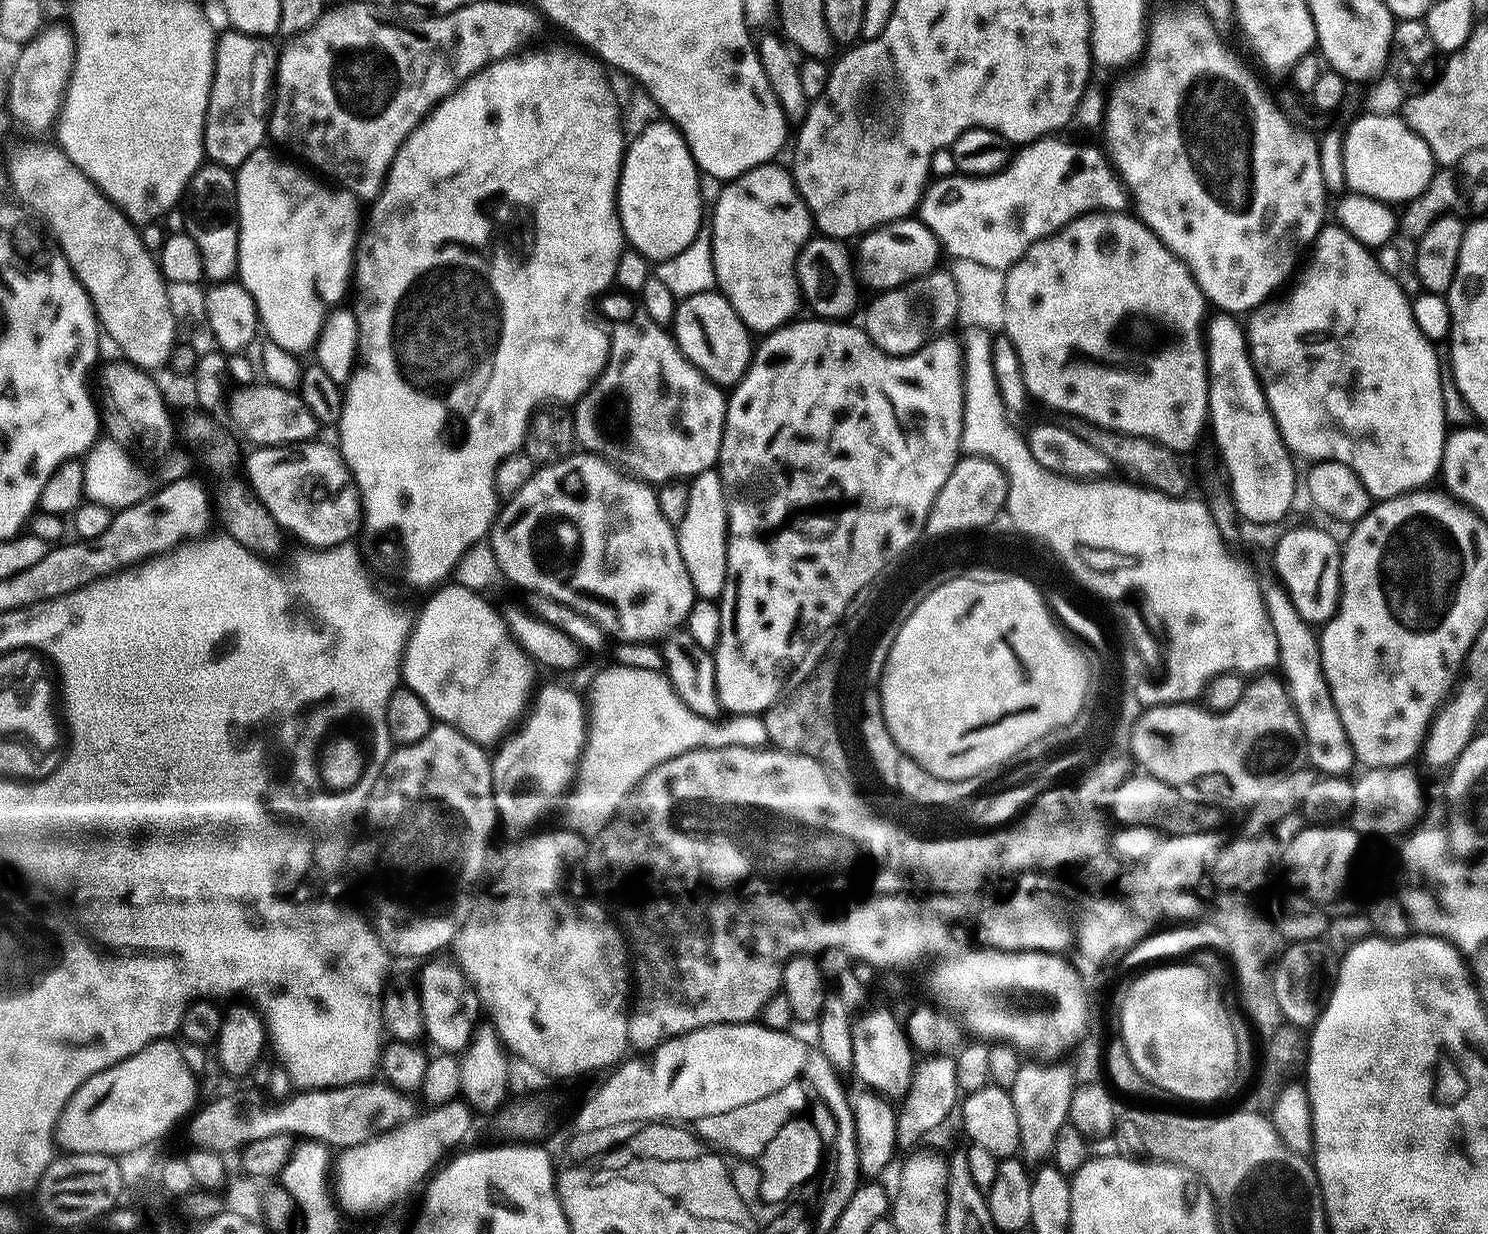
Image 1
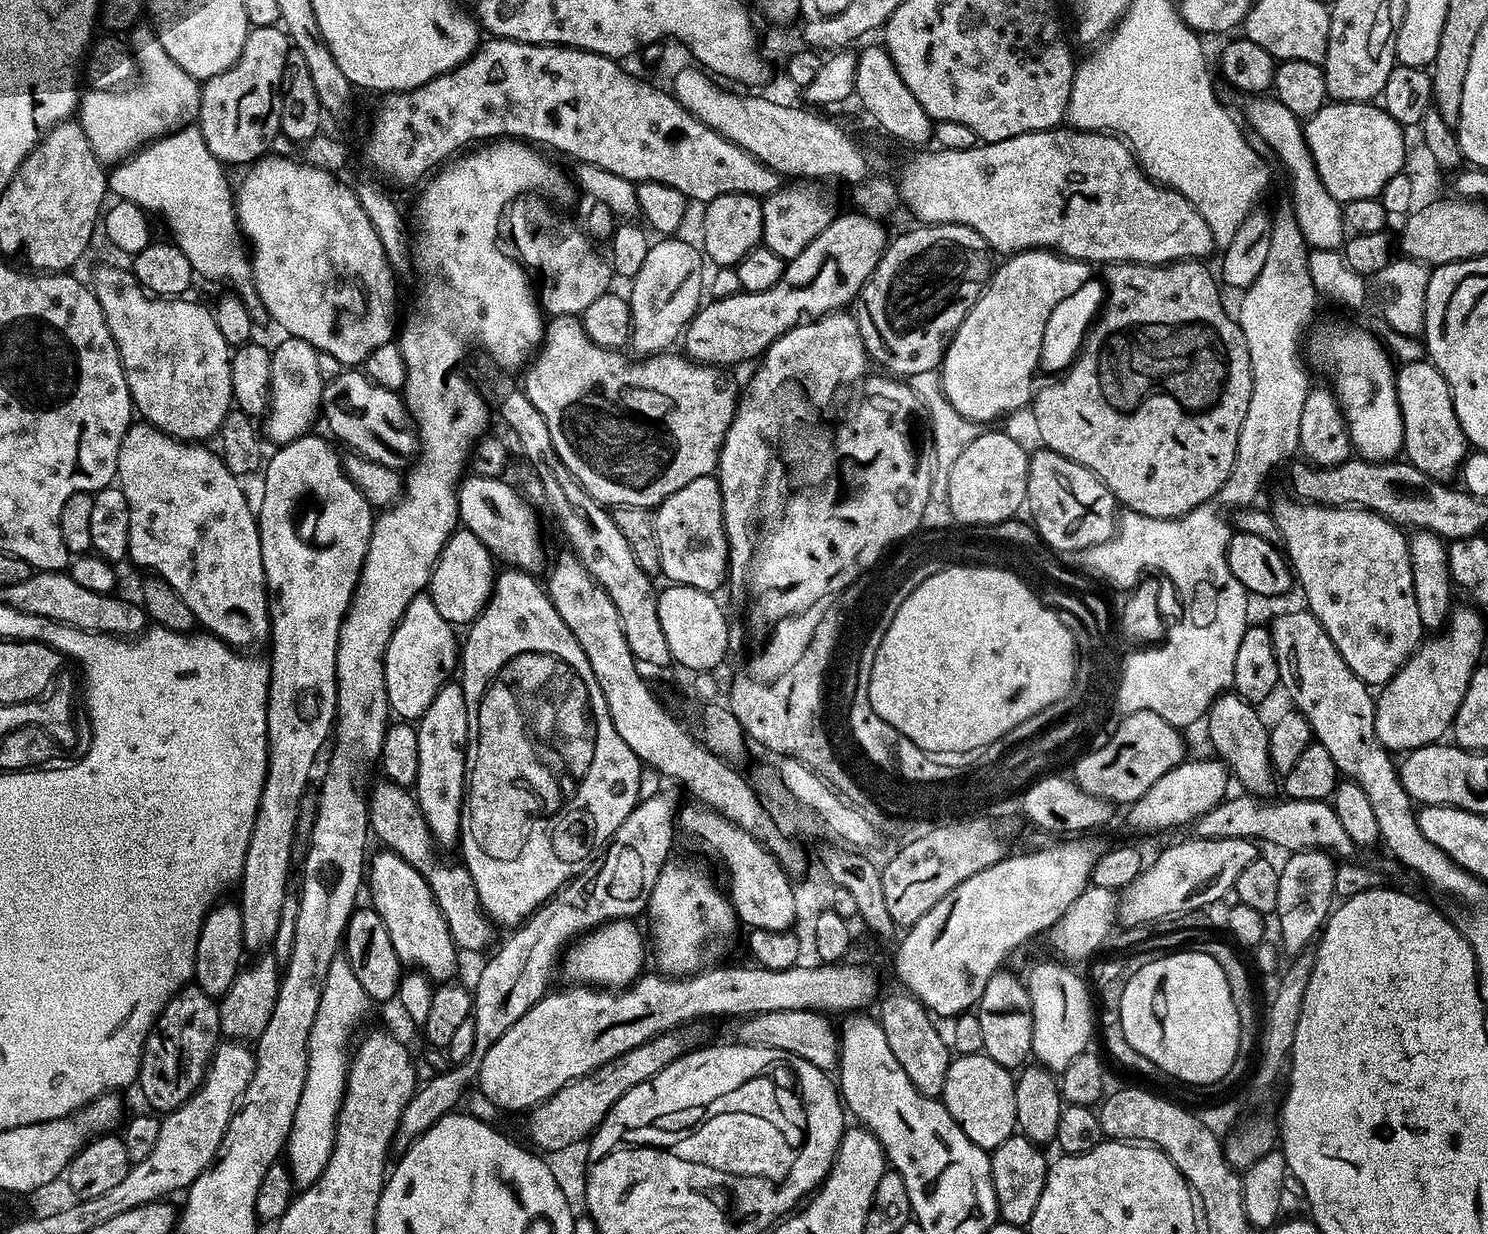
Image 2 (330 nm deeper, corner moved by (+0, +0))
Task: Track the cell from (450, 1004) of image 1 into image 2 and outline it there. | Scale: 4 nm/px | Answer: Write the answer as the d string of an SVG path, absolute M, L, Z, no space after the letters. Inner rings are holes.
M380 850L367 865L366 892L372 895L371 907L386 922L386 930L390 930L390 942L394 942L401 965L419 970L433 982L451 981L455 977L452 975L456 972L458 949L422 874L396 852Z

